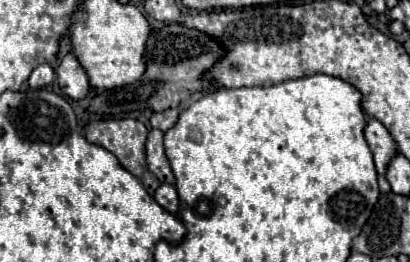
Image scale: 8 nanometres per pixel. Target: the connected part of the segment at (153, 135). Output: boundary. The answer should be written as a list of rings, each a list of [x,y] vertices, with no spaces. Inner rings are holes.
[[[151,130],[149,138],[147,138],[147,166],[149,170],[165,184],[175,184],[175,176],[171,172],[169,160],[165,156],[165,148],[163,148],[163,132],[161,130]]]

